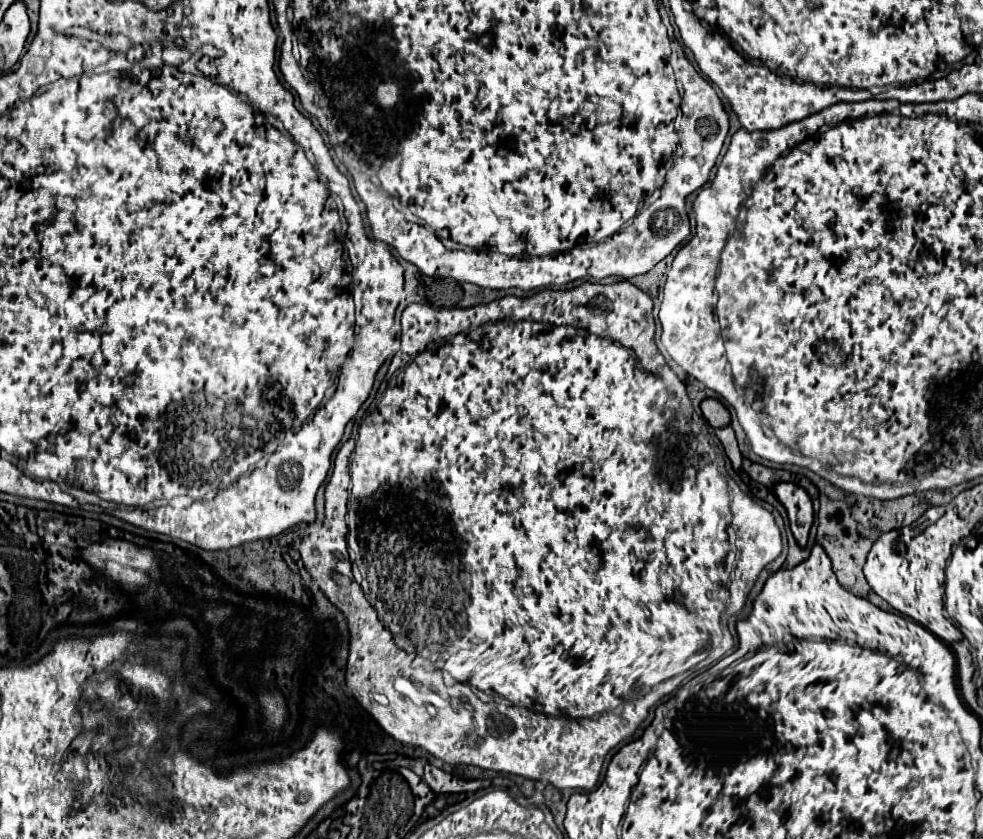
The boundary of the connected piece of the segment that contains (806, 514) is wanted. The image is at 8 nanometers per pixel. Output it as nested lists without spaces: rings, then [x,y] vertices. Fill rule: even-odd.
[[[777,483],[773,487],[773,495],[787,509],[789,527],[791,527],[799,547],[805,547],[807,537],[809,537],[809,529],[813,523],[811,497],[797,483]]]

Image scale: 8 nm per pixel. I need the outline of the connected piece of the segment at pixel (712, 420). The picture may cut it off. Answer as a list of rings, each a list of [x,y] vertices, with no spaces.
[[[703,399],[701,401],[701,411],[705,415],[705,419],[709,421],[711,427],[725,427],[729,425],[729,411],[723,407],[721,401],[717,399]]]

